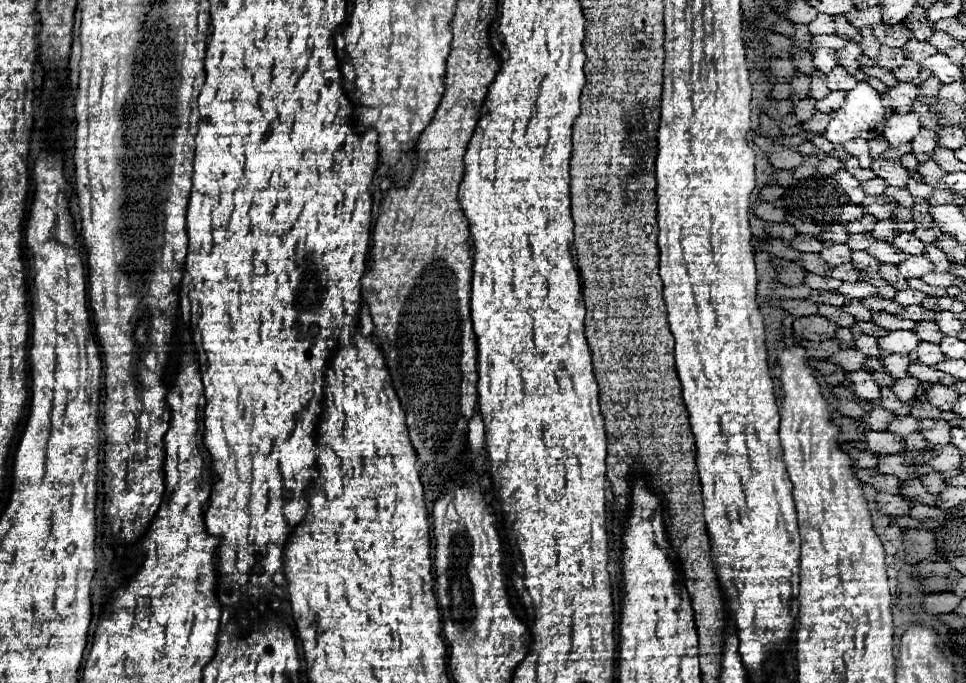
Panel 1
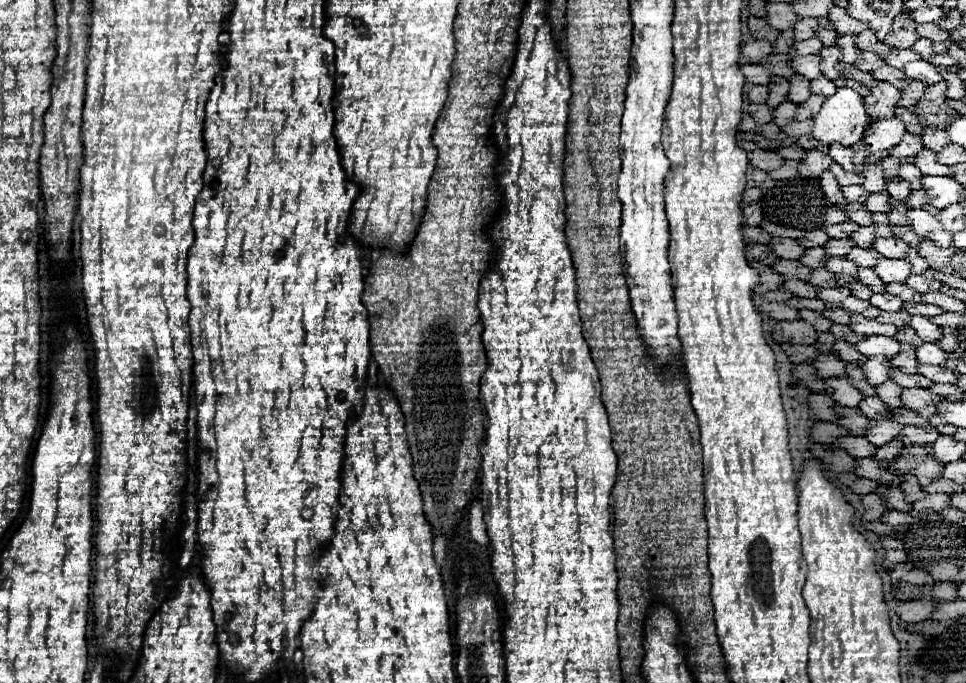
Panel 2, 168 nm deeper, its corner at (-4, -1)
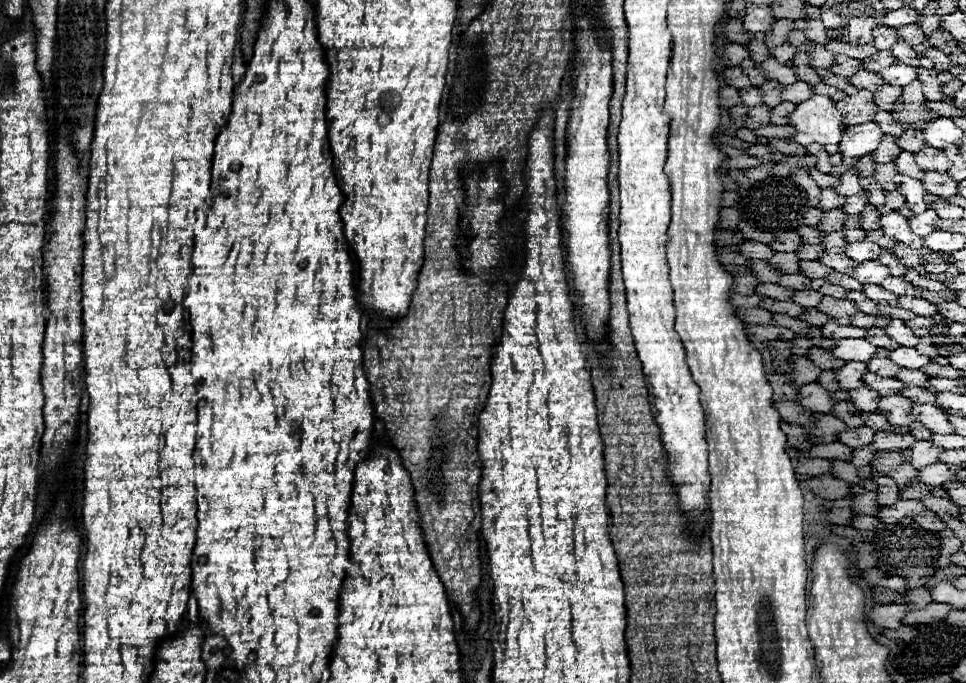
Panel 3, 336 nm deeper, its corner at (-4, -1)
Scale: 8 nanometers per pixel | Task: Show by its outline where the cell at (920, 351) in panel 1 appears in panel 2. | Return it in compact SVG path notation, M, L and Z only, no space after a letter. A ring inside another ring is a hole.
M902 344L898 356L894 356L894 358L890 360L890 364L892 364L894 368L900 368L900 370L906 372L906 374L916 374L916 372L918 372L918 366L920 366L920 362L918 362L918 358L916 358L916 348L910 346L910 344Z

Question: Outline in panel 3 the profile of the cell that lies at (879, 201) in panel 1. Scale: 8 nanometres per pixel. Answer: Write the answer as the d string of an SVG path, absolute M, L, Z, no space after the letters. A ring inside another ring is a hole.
M834 208L834 210L828 210L824 212L822 220L818 222L818 230L820 232L834 232L834 230L842 230L844 226L844 220L846 220L846 214L840 210L840 208Z

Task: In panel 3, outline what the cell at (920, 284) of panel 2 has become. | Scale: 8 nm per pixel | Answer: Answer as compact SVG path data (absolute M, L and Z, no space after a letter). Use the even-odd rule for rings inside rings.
M888 276L886 280L882 280L880 286L882 286L884 290L896 294L896 296L902 296L902 294L910 294L910 296L914 296L914 292L916 292L916 286L904 282L902 278L894 278L894 276Z

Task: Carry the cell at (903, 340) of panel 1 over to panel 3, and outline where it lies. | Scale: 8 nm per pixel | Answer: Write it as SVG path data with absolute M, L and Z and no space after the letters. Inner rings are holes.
M858 338L858 340L838 340L834 348L830 348L830 354L834 354L834 358L852 362L866 362L876 354L876 346L872 346L866 338Z

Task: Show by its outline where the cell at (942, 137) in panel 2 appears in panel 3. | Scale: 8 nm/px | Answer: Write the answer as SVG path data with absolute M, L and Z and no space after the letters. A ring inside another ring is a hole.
M906 128L902 136L898 136L896 140L896 146L900 150L908 150L908 152L918 152L922 146L924 146L924 138L922 138L922 132L920 130L912 130L912 128Z

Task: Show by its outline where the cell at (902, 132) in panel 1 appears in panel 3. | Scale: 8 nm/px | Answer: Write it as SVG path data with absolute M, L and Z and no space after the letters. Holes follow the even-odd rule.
M874 122L848 126L848 132L844 132L844 136L840 138L838 152L842 156L852 156L852 158L872 154L876 150L878 142L882 140L882 136L884 134L880 132L880 128Z

